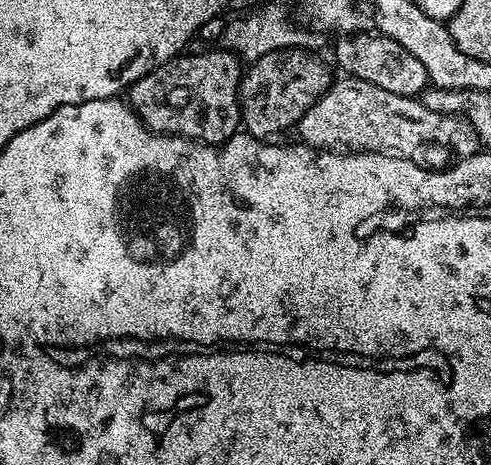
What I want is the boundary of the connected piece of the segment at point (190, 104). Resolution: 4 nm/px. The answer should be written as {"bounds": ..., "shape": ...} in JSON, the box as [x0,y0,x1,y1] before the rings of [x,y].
{"bounds":[126,50,242,145],"shape":[[[202,50],[206,51],[200,51],[197,55],[181,53],[175,59],[158,65],[158,69],[128,88],[126,102],[150,130],[160,135],[181,135],[184,139],[219,145],[237,134],[242,127],[242,59],[230,50]]]}

